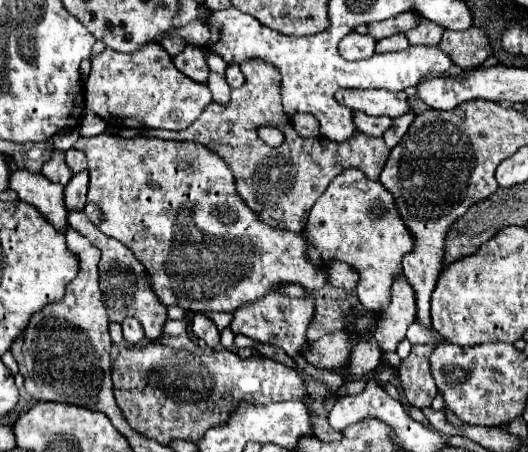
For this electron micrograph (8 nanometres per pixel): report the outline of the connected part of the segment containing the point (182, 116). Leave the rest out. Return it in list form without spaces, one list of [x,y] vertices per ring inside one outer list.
[[[158,42],[144,44],[140,52],[124,54],[106,48],[92,58],[92,70],[84,84],[86,110],[106,120],[116,128],[166,128],[184,130],[192,124],[212,102],[208,86],[188,80],[172,64],[172,58]]]

